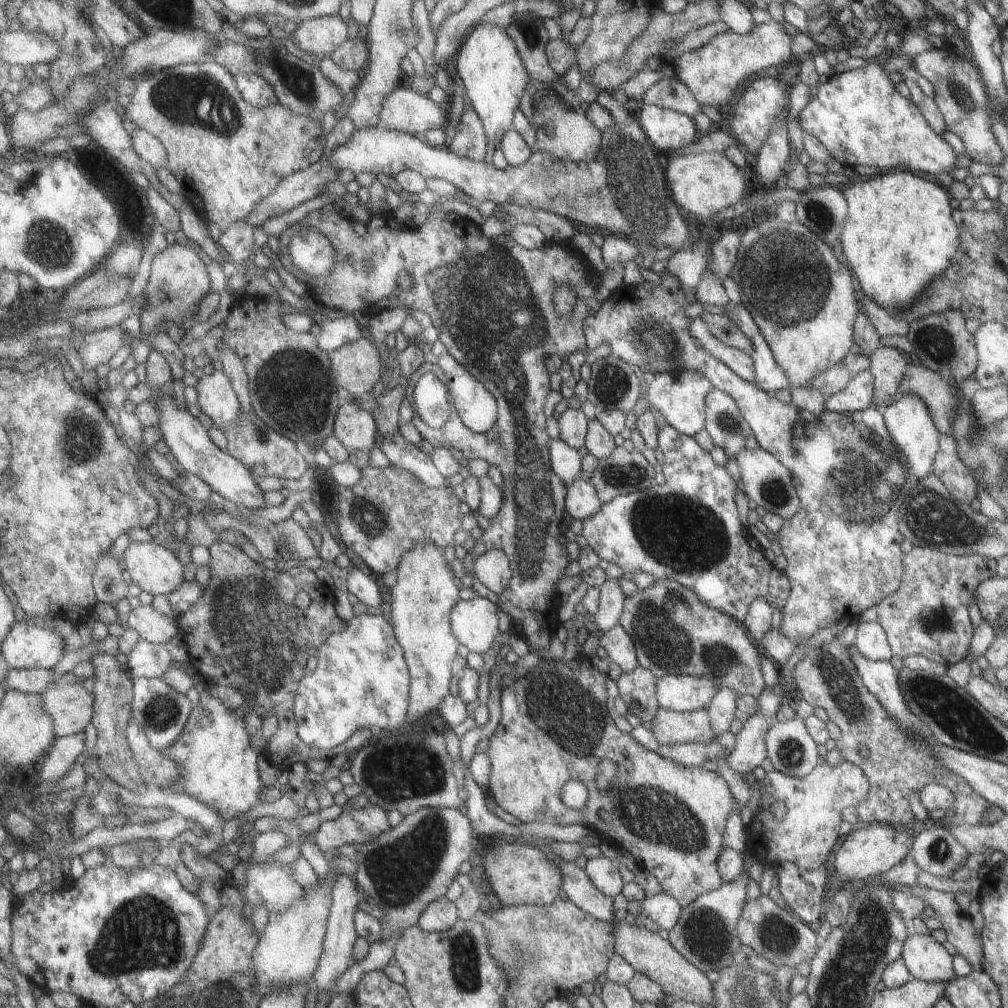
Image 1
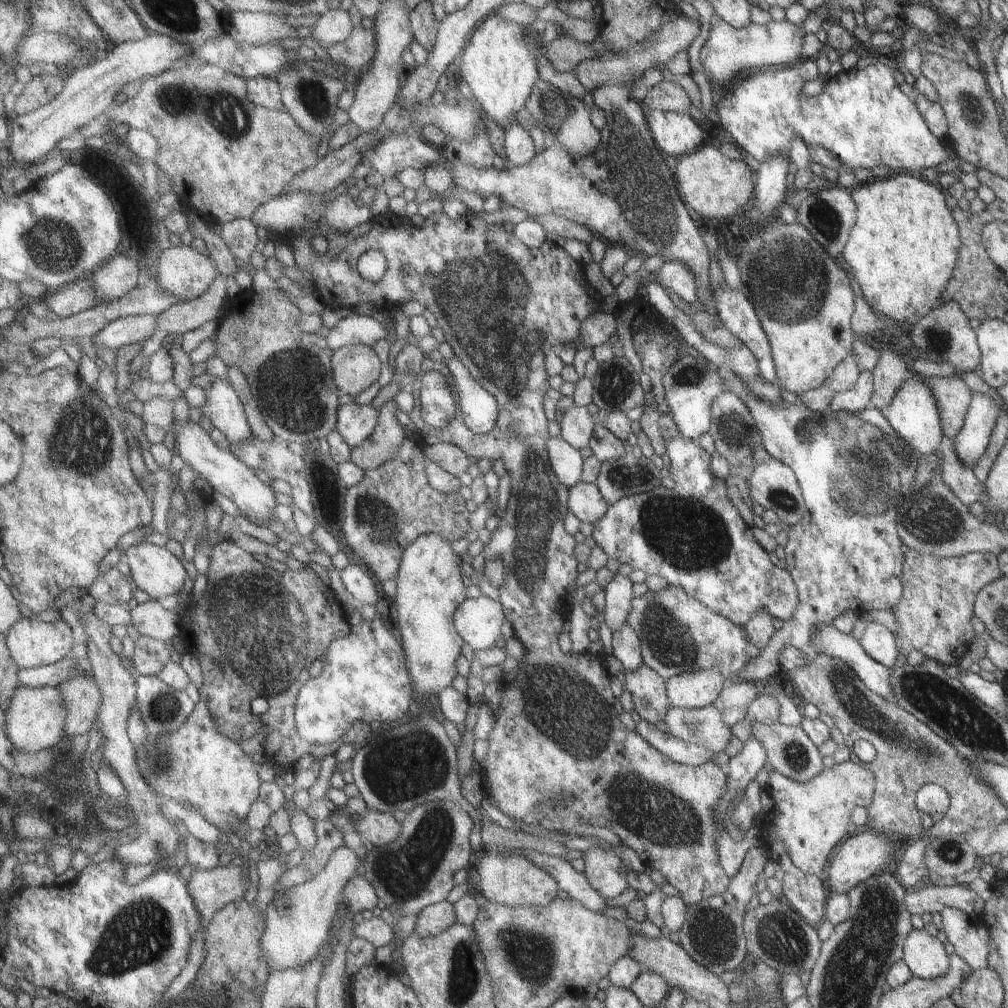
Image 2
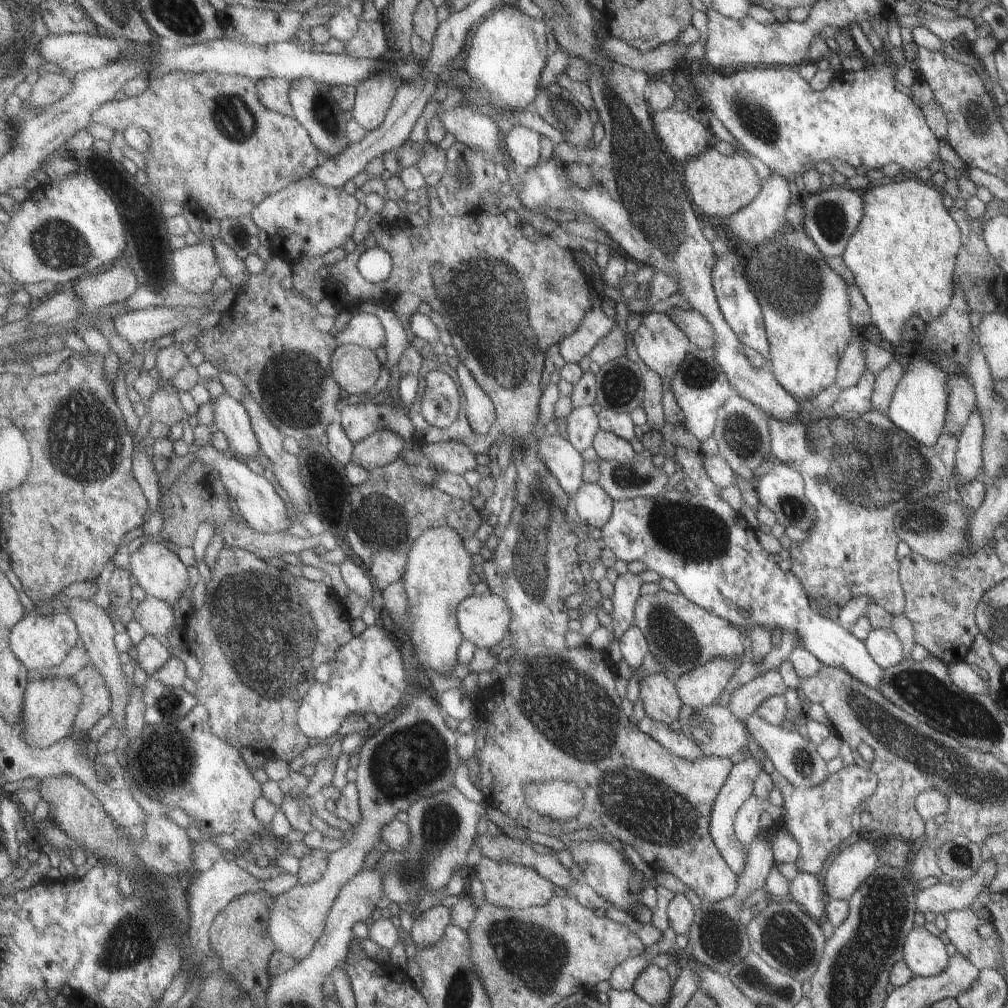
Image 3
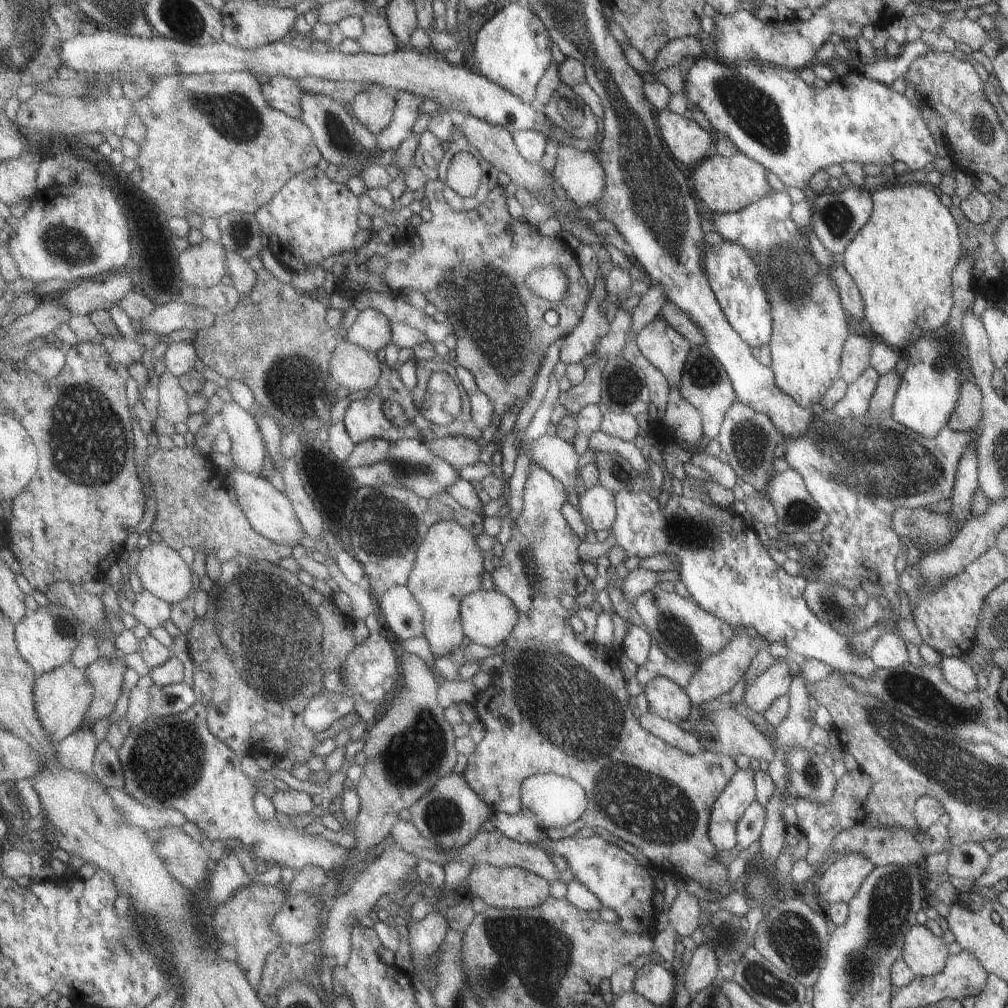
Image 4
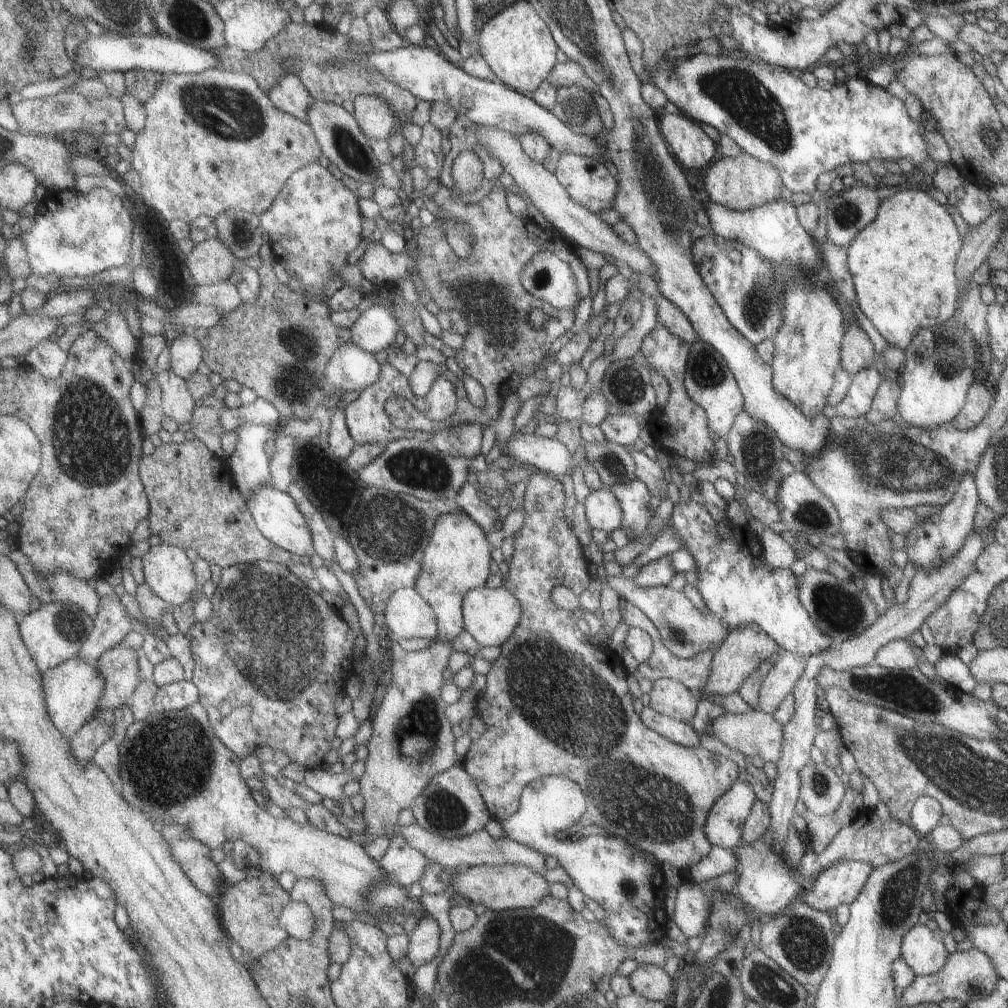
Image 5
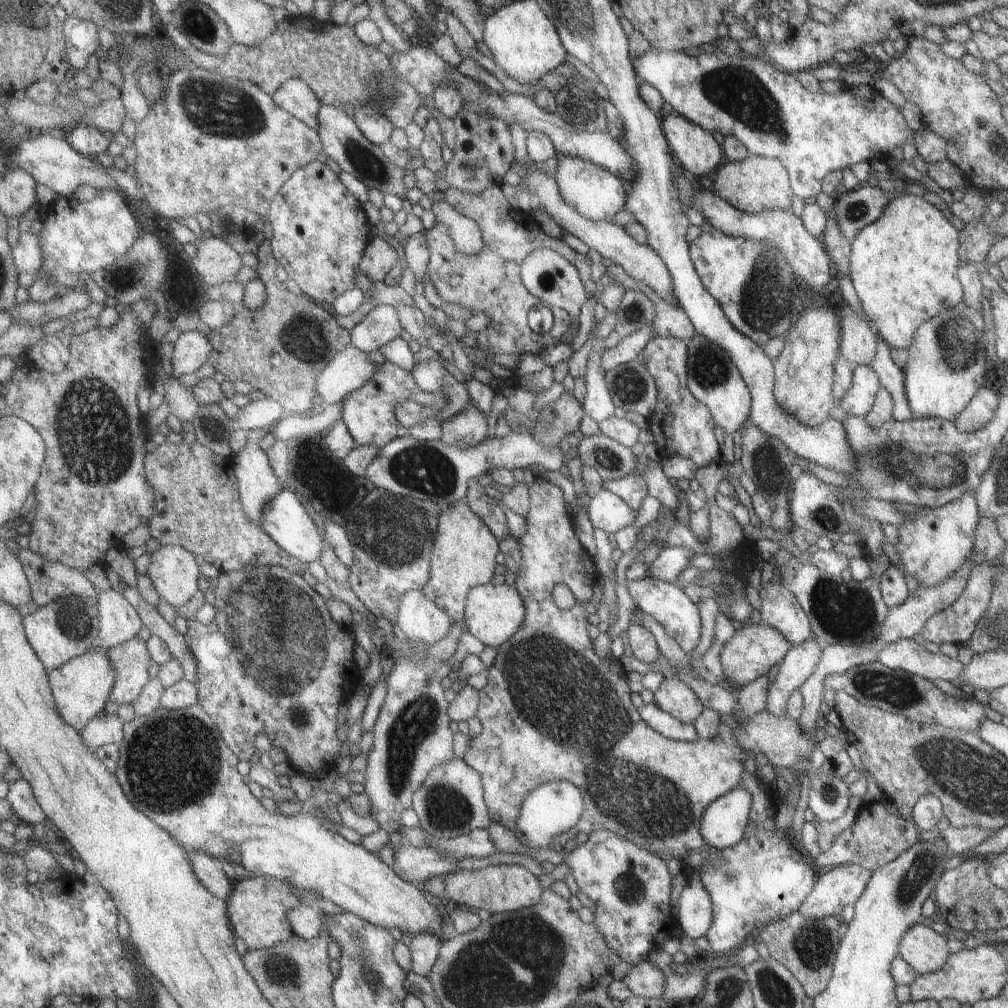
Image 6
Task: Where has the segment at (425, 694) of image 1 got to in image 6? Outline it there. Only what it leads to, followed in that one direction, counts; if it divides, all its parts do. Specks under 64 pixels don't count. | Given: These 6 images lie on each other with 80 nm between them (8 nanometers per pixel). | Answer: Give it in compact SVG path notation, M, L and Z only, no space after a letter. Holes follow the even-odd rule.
M468 504L443 509L432 548L432 579L421 590L422 593L446 610L455 624L464 618L468 596L473 588L489 584L493 576L501 571L497 564L499 551L500 540Z

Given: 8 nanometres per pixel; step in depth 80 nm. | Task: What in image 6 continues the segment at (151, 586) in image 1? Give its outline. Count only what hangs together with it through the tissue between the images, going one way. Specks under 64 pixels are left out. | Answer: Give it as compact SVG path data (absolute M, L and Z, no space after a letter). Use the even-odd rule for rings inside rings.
M155 545L148 566L161 599L177 608L199 592L199 564L189 549L179 545Z

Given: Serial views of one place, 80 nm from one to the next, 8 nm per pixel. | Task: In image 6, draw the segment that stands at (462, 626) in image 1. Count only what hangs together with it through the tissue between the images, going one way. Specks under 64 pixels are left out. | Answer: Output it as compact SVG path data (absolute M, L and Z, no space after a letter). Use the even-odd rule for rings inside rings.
M486 584L473 588L469 593L464 610L466 628L480 642L487 647L500 647L509 642L512 636L520 630L528 614L524 598L521 593L509 584Z

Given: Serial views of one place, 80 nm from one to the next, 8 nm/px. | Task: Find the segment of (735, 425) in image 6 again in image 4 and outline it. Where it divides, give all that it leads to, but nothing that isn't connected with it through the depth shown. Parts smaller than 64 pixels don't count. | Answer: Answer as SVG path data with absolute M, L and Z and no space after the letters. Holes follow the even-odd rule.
M706 344L692 347L688 356L687 368L682 376L680 391L686 401L689 401L695 408L700 410L701 416L704 418L705 436L710 439L717 439L720 430L724 426L725 417L728 415L729 409L738 401L738 396L725 367Z

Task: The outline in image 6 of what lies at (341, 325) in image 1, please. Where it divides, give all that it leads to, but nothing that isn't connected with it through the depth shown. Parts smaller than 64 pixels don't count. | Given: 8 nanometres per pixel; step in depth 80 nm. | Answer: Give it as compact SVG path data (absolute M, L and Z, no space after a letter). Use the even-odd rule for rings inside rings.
M379 305L352 330L352 345L366 353L379 351L403 329L397 308Z

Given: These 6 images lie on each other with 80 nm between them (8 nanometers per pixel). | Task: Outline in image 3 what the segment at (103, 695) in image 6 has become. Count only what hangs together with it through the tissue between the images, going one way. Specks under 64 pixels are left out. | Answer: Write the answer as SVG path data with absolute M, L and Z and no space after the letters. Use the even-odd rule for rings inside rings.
M49 677L29 681L20 723L21 736L31 746L45 748L75 734L76 718L83 700L84 692L78 687L73 677Z

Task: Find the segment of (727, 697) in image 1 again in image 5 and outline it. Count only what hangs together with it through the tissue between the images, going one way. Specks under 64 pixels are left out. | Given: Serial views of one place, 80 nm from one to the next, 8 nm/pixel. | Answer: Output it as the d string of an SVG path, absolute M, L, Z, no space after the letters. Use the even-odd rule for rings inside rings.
M782 651L762 680L762 692L757 709L771 714L793 688L794 682L805 668L807 655Z

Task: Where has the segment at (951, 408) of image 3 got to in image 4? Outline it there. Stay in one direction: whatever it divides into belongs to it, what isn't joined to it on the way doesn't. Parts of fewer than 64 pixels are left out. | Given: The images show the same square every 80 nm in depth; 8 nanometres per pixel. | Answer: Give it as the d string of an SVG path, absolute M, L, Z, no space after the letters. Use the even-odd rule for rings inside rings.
M973 382L960 384L958 403L946 425L954 431L971 431L979 422L982 413L980 388Z

